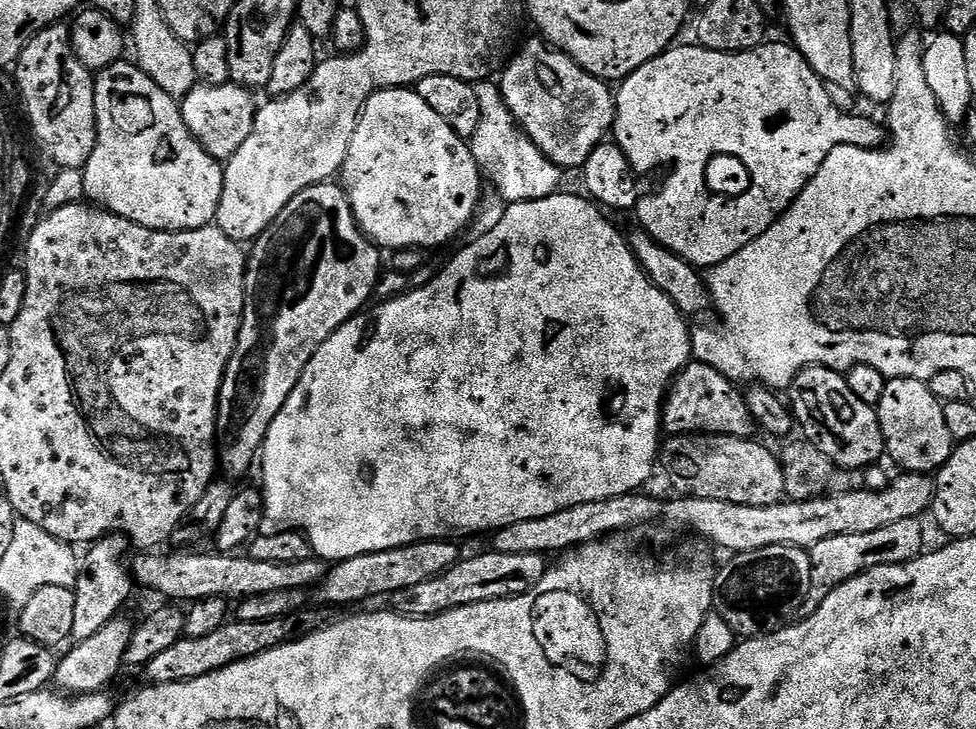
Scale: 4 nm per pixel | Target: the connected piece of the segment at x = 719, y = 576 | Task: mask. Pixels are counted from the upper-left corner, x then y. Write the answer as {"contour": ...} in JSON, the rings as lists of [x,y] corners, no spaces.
{"contour":[[[762,546],[762,550],[737,552],[729,555],[727,559],[721,566],[720,573],[715,573],[712,582],[712,606],[728,623],[730,630],[736,632],[737,637],[751,638],[777,632],[785,622],[791,621],[799,613],[810,594],[810,558],[803,548]]]}

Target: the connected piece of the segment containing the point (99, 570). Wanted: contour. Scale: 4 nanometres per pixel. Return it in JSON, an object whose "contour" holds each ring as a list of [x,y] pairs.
{"contour":[[[113,534],[102,536],[91,545],[92,548],[82,560],[88,563],[88,569],[81,571],[76,578],[74,589],[74,626],[72,627],[71,639],[79,642],[90,638],[106,622],[110,622],[115,616],[121,615],[124,603],[132,596],[134,580],[129,569],[120,565],[120,559],[127,554],[130,549],[130,541],[123,534]]]}

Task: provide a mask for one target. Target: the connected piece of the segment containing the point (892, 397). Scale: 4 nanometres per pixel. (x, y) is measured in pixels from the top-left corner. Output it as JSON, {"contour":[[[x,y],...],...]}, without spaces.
{"contour":[[[889,379],[882,391],[878,415],[887,459],[892,459],[905,473],[935,474],[952,456],[954,442],[950,438],[950,429],[946,426],[944,405],[938,398],[934,398],[925,381]]]}

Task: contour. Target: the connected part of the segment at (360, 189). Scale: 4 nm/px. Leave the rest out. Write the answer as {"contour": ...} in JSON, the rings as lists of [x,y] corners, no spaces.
{"contour":[[[411,87],[382,88],[367,100],[364,104],[364,109],[360,112],[360,120],[356,124],[354,138],[350,142],[348,156],[344,159],[343,176],[342,187],[344,193],[348,196],[350,206],[354,210],[356,221],[360,223],[360,228],[364,231],[364,235],[373,244],[384,250],[395,250],[397,248],[429,250],[428,248],[440,248],[443,244],[450,243],[471,222],[472,215],[475,214],[476,207],[480,204],[480,180],[482,181],[482,173],[480,167],[474,162],[474,154],[469,141],[463,136],[454,134],[454,130],[450,130],[450,126],[446,126],[446,122],[442,122],[442,118],[438,118],[438,114],[434,114],[434,110],[430,110],[430,106],[426,106],[426,102],[422,102],[420,95]]]}

